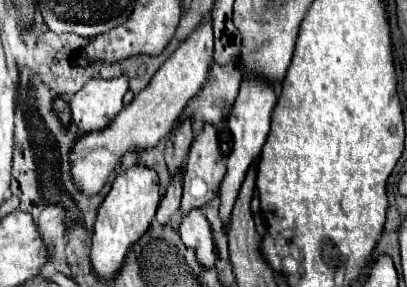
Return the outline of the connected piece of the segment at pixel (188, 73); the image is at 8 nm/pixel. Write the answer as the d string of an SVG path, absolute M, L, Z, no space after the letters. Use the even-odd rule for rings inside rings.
M205 20L179 44L179 48L155 72L151 82L133 98L129 106L125 106L117 114L117 118L107 128L103 128L101 132L85 134L77 140L75 148L71 150L71 176L85 196L93 196L105 186L109 174L115 170L115 166L129 148L145 150L149 146L155 146L161 138L169 134L169 128L173 128L185 104L195 98L205 86L211 62L213 24L211 20Z

